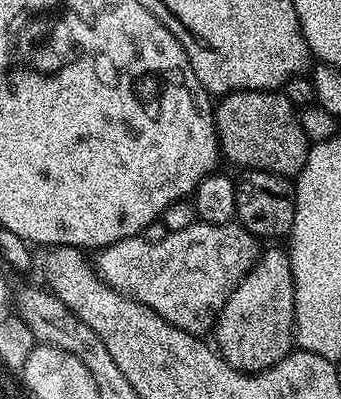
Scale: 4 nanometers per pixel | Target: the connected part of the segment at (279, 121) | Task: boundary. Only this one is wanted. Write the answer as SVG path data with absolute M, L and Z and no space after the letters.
M245 90L231 92L214 105L215 134L224 161L236 164L239 170L272 172L288 178L298 177L305 166L309 141L301 130L299 113L282 91Z

